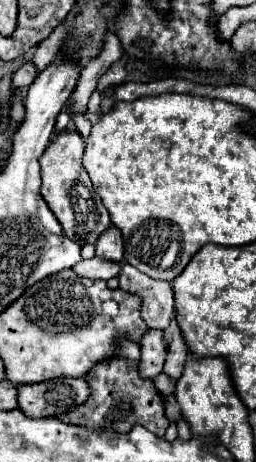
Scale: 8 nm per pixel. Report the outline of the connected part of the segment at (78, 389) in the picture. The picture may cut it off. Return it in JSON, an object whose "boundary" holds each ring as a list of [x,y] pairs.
{"boundary":[[[57,378],[39,384],[21,384],[19,408],[29,418],[47,418],[65,414],[89,396],[89,386],[83,378]]]}

